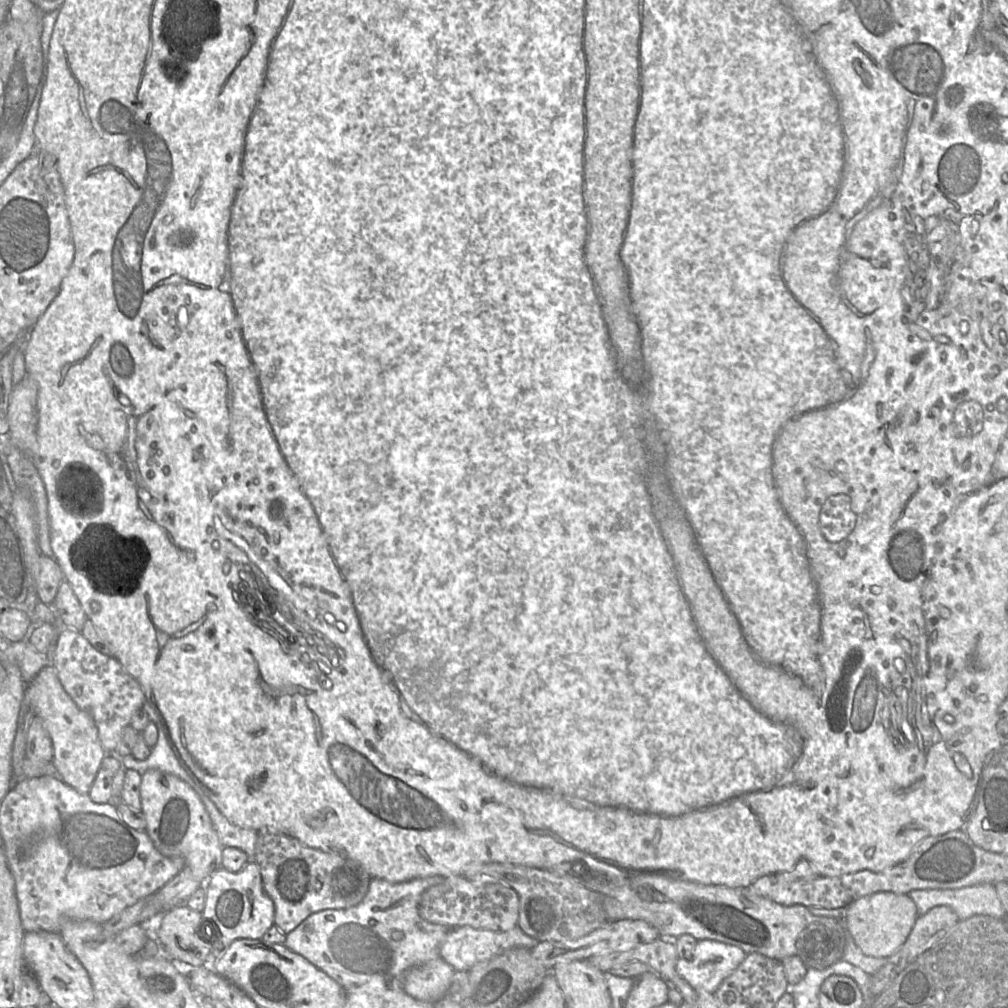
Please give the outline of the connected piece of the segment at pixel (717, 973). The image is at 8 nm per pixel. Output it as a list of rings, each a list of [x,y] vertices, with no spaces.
[[[708,939],[697,940],[692,958],[679,958],[676,971],[696,992],[715,993],[745,955],[742,949],[733,945]]]

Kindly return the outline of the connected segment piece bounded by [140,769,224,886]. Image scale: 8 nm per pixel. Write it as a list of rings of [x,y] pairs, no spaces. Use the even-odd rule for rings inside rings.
[[[149,769],[142,774],[140,797],[141,811],[146,819],[144,831],[155,848],[163,856],[182,858],[184,867],[190,869],[203,886],[212,873],[221,867],[224,846],[198,792],[174,775]]]

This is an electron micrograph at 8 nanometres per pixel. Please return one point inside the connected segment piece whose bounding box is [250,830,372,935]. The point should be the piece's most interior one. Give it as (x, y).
(300, 880)

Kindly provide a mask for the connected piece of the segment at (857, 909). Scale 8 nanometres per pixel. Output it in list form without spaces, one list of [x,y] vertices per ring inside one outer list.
[[[877,892],[847,906],[847,928],[865,955],[889,958],[906,941],[918,916],[916,905],[907,894]]]

